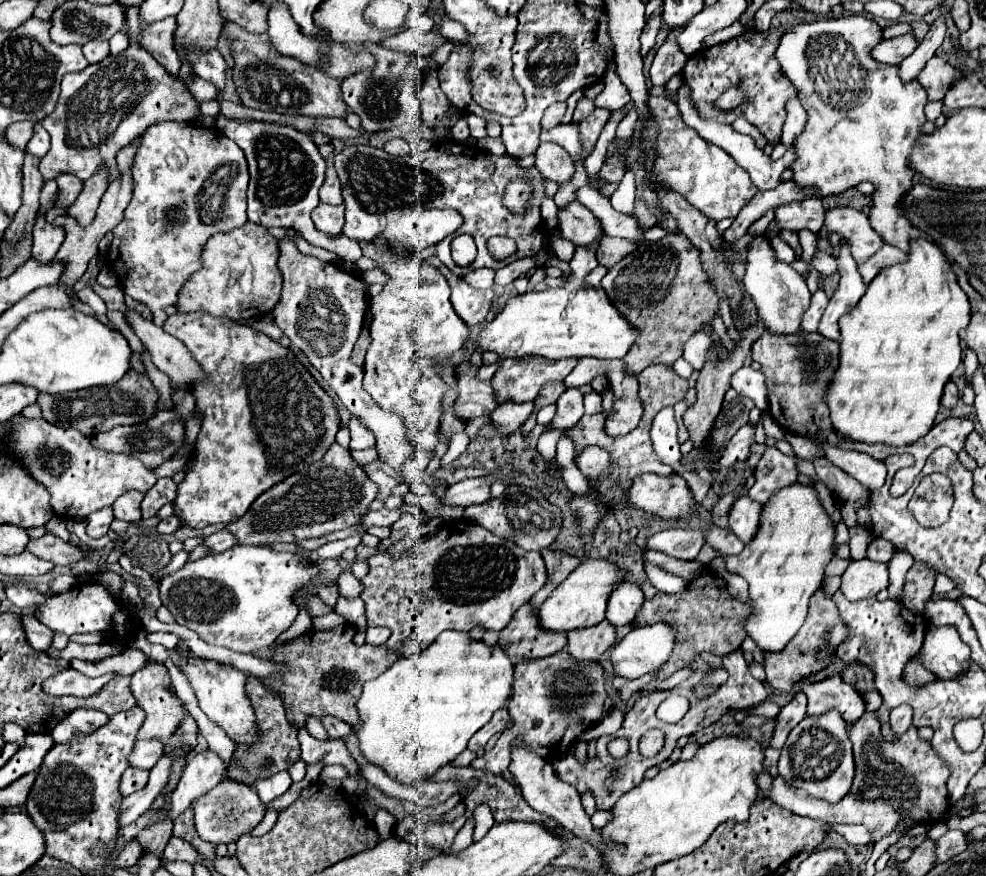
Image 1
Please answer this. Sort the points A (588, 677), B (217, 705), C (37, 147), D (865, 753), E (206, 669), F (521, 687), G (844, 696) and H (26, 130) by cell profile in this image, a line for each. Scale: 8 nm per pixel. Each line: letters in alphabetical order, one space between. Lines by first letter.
A F
B E
C
D
G
H

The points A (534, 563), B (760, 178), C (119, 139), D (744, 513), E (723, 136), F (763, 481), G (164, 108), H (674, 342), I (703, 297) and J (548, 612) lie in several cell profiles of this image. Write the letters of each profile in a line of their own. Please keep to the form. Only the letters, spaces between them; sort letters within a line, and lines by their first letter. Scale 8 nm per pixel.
A
B E
C G
D
F
H I
J

